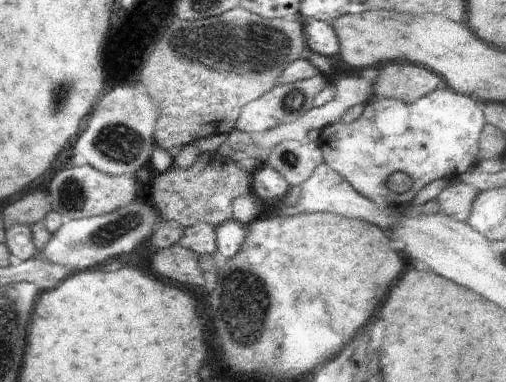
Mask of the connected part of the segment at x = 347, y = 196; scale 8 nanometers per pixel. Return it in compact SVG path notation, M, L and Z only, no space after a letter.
M325 163L317 167L317 171L313 173L311 179L307 179L301 187L301 199L297 201L297 211L327 211L327 213L337 213L337 215L345 215L345 217L355 217L355 219L365 219L371 221L375 225L385 225L389 227L393 223L393 219L397 217L397 213L389 207L379 207L371 201L367 201L365 197L361 197L339 173L335 173L333 169L329 169Z

